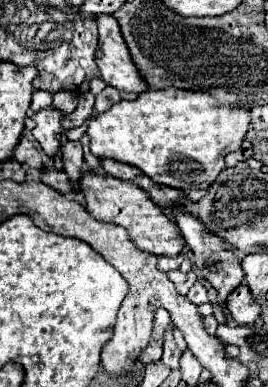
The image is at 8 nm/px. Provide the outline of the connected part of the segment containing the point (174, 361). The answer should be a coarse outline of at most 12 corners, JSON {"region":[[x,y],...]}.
{"region":[[173,333],[165,335],[163,365],[171,371],[179,367],[181,351],[173,341]]}

